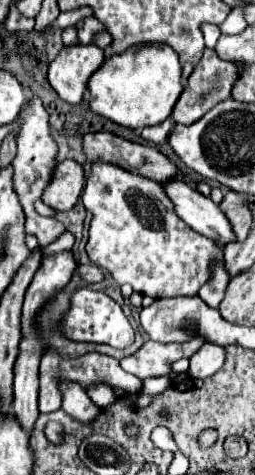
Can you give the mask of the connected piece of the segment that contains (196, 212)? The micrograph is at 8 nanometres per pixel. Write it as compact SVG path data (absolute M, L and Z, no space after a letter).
M182 179L168 181L164 185L164 189L166 189L168 197L172 199L180 219L184 223L188 223L194 231L198 231L200 235L204 235L220 245L228 245L228 243L236 241L230 221L226 219L222 209L218 209L218 205L212 199L208 199L200 191L188 187Z

